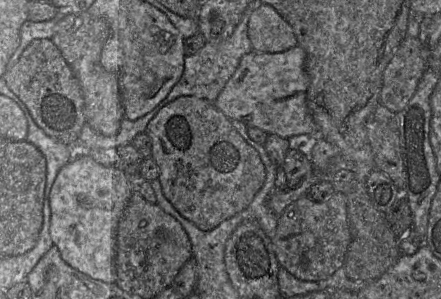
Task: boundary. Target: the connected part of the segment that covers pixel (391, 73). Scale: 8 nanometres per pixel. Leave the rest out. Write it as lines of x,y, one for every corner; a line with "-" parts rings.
405,36
383,71
379,105
397,114
408,104
425,71
418,37

